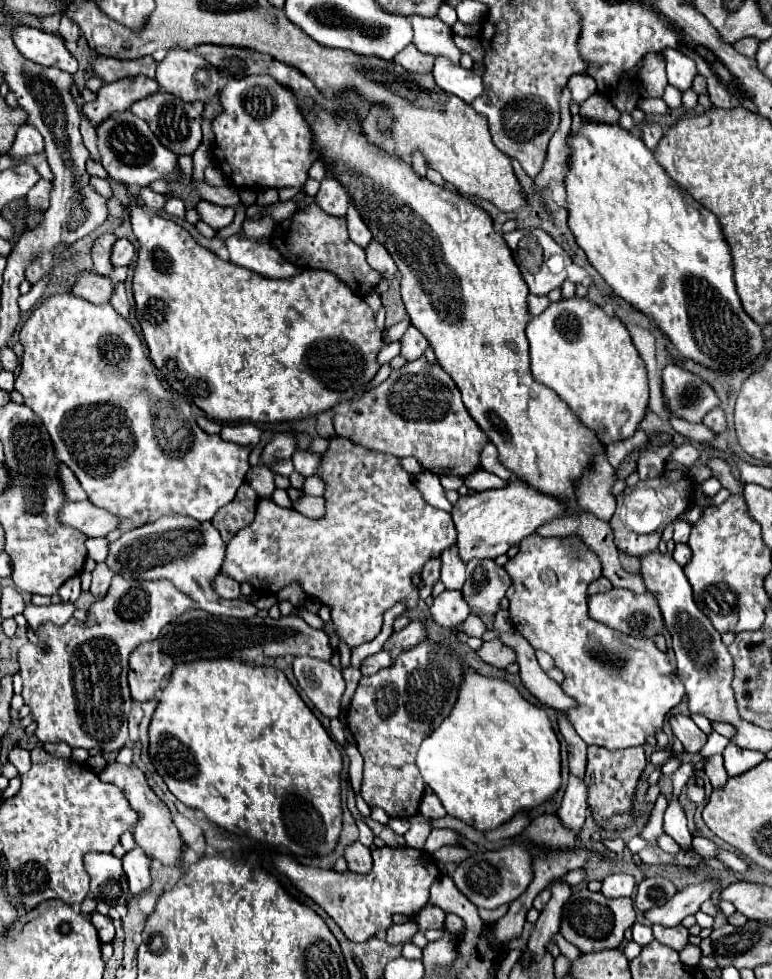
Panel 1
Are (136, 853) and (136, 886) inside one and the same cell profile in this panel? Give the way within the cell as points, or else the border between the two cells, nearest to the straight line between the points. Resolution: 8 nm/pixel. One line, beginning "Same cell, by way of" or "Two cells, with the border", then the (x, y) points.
Same cell, by way of (135, 882)

